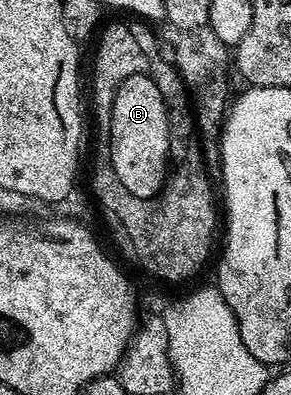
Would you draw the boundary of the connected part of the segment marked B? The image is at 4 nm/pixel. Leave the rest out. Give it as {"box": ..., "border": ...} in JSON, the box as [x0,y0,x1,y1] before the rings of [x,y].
{"box":[112,73,170,198],"border":[[[149,73],[128,76],[112,104],[112,168],[132,196],[156,198],[166,184],[169,161],[170,116],[160,88]]]}

